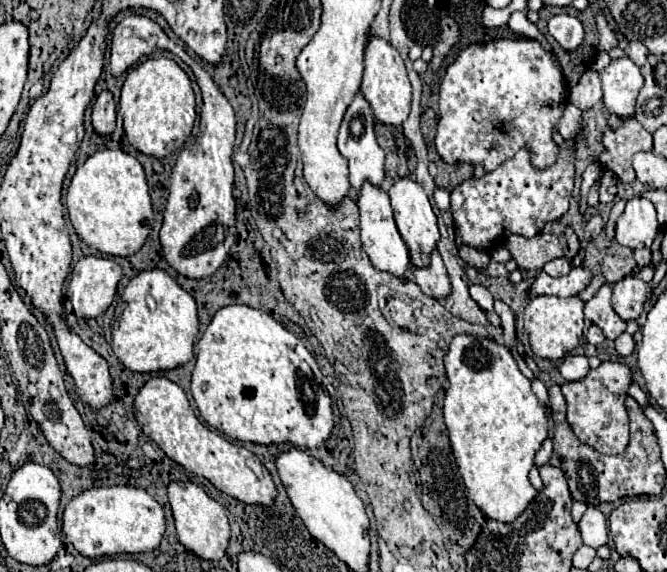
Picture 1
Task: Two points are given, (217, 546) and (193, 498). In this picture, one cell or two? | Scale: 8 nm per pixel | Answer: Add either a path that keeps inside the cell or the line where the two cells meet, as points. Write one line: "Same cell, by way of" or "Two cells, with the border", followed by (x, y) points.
Same cell, by way of (203, 522)

